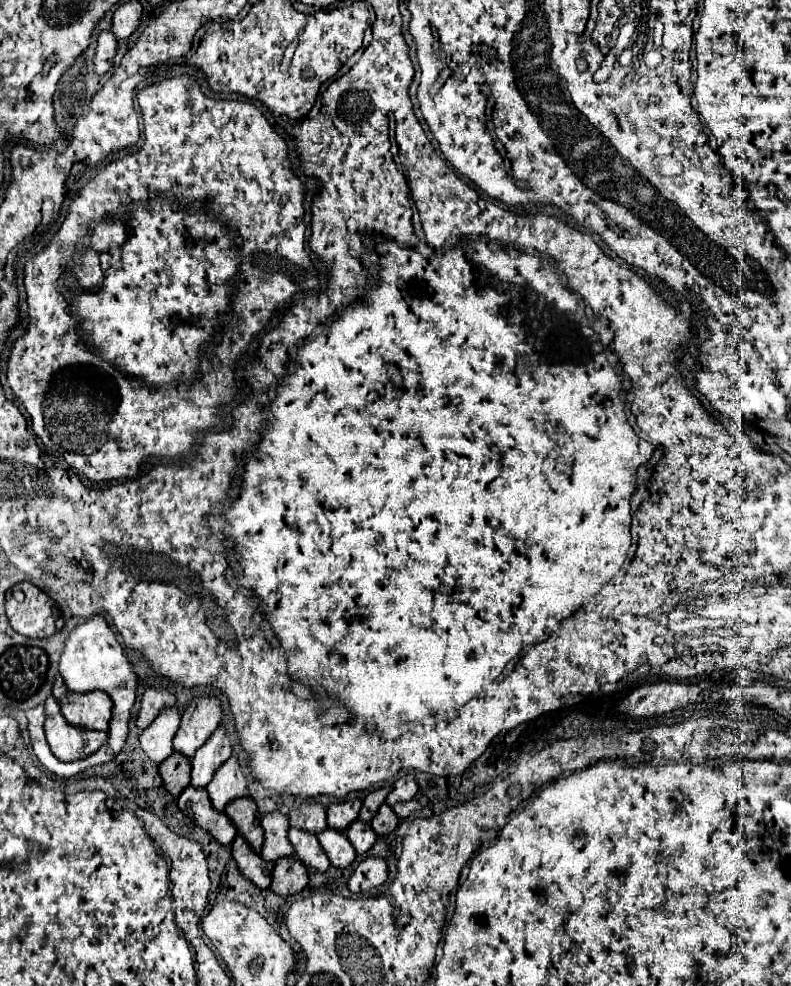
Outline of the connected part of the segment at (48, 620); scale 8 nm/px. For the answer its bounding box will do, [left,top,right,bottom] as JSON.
[6,582,62,638]

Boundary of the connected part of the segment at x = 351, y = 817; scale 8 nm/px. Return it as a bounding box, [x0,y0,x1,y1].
[326,798,362,832]

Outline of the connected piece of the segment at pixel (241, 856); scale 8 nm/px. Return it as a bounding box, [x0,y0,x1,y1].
[232,836,274,888]

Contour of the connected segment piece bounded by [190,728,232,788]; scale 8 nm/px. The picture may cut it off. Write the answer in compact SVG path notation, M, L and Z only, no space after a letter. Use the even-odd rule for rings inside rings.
M218 728L210 740L196 752L192 758L192 786L196 788L206 788L208 782L212 780L212 774L228 760L232 754L230 740L224 732L224 728Z

